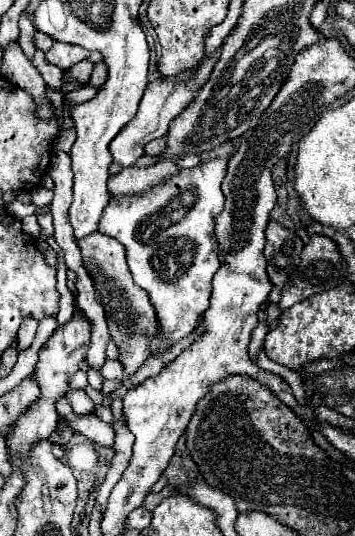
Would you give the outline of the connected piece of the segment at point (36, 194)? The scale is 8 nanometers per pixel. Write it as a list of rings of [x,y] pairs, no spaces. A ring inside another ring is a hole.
[[[37,186],[37,188],[30,191],[33,204],[37,207],[50,204],[53,198],[53,191],[43,188],[43,186]]]

